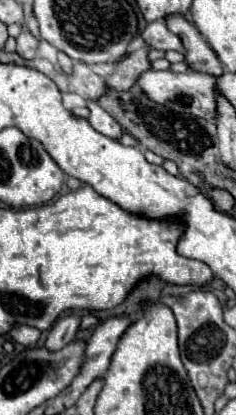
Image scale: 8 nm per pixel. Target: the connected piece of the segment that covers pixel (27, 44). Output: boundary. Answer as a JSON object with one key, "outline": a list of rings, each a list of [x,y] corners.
{"outline":[[[23,31],[17,37],[17,55],[21,55],[25,61],[31,61],[37,57],[37,39],[29,31]]]}

